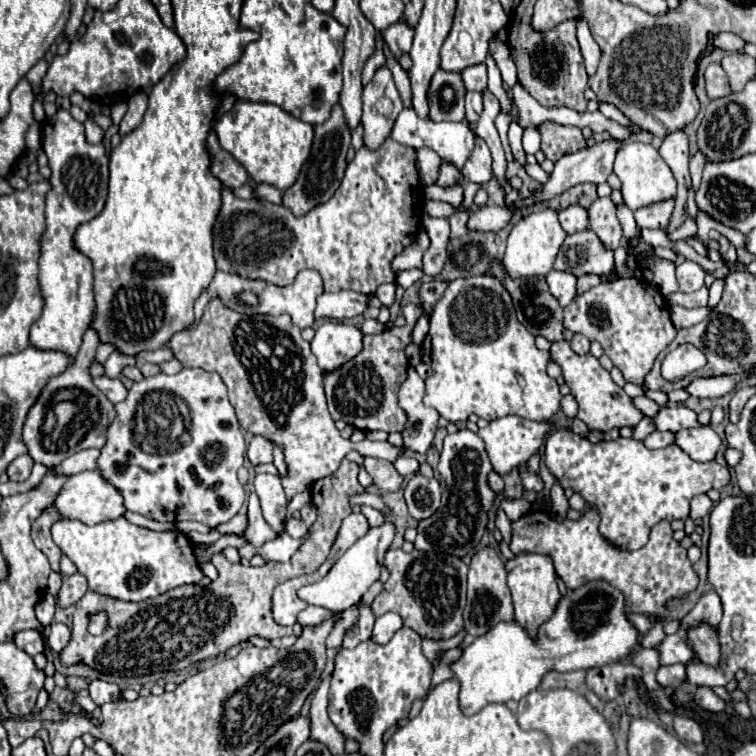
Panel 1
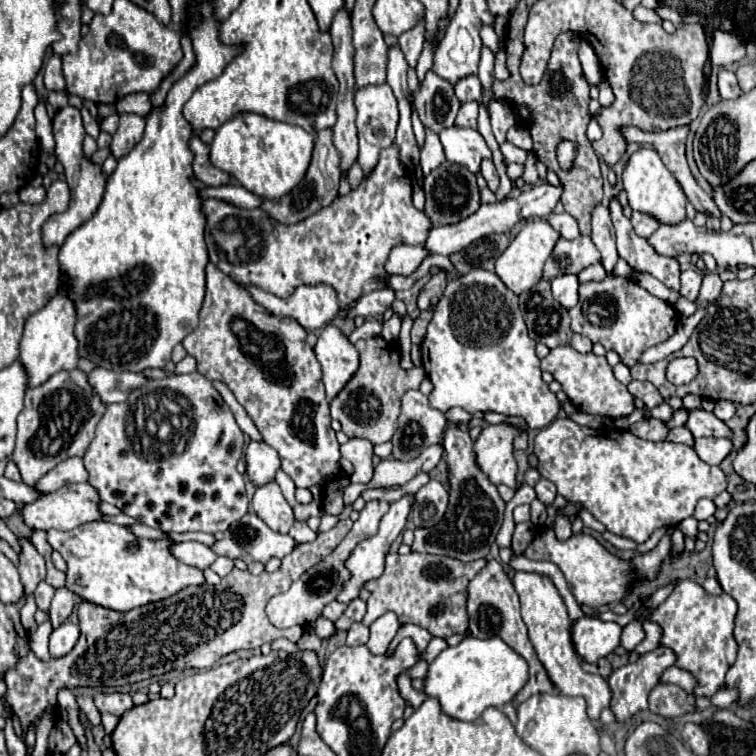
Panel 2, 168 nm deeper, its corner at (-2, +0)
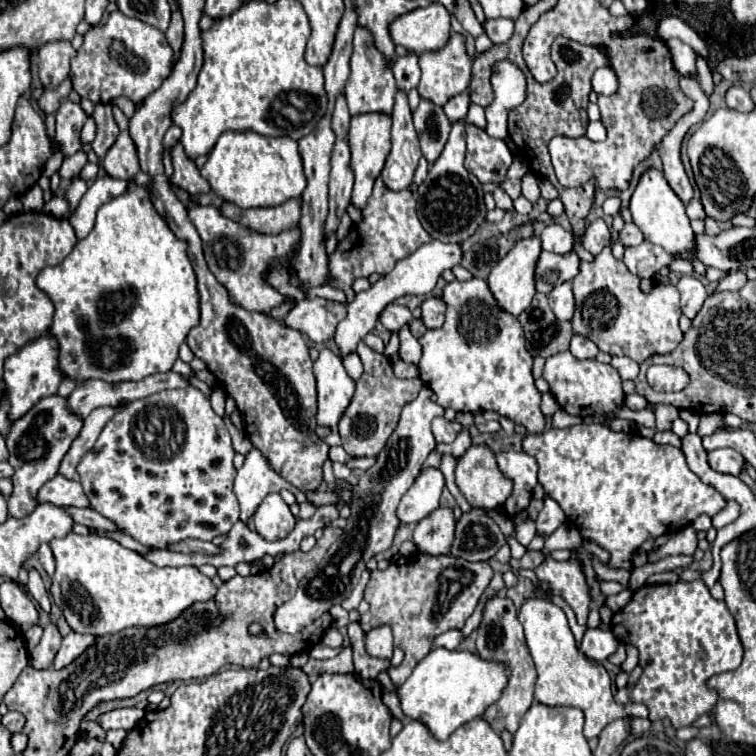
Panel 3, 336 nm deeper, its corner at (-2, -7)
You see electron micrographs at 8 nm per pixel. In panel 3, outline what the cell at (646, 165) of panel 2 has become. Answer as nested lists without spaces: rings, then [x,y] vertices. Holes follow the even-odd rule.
[[[649,169],[643,173],[629,205],[633,213],[633,223],[643,231],[645,239],[661,245],[667,253],[675,255],[677,259],[693,259],[695,255],[695,233],[689,225],[689,217],[685,213],[683,201],[671,191],[665,175],[657,169]]]

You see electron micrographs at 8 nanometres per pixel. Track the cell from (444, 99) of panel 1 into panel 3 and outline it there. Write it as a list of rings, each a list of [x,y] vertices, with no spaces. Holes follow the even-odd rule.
[[[421,101],[417,111],[413,113],[413,123],[421,139],[423,157],[433,163],[441,155],[451,131],[451,123],[443,115],[443,107],[437,107],[429,101]]]

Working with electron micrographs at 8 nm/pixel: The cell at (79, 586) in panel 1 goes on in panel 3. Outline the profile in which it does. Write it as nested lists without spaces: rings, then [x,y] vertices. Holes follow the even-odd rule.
[[[51,623],[45,631],[43,631],[43,637],[39,641],[39,645],[31,651],[29,655],[29,665],[35,667],[35,669],[47,669],[51,667],[57,651],[59,651],[59,645],[61,645],[61,635],[59,635],[59,629]]]

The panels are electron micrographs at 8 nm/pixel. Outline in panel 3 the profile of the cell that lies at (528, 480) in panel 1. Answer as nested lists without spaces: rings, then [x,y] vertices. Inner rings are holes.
[[[545,497],[545,505],[543,505],[543,509],[539,511],[539,515],[537,515],[537,533],[539,535],[551,535],[559,525],[563,525],[567,519],[565,519],[565,513],[561,511],[561,507],[553,501],[553,499],[549,499],[549,497]]]

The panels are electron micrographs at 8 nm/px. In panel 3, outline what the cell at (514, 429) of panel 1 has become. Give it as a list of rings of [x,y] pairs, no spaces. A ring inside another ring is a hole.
[[[485,445],[469,447],[455,467],[455,483],[471,507],[495,509],[511,495],[511,481],[497,471],[495,455]]]

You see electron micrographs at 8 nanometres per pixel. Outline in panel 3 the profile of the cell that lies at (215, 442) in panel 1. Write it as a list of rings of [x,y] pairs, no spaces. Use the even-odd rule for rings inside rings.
[[[193,385],[183,389],[171,389],[151,395],[155,397],[155,405],[159,407],[171,407],[173,411],[179,411],[183,415],[185,423],[185,441],[183,447],[171,459],[151,459],[151,455],[143,455],[139,447],[135,447],[135,435],[133,435],[133,423],[135,415],[139,413],[139,405],[151,405],[149,399],[129,403],[121,413],[117,413],[101,431],[101,435],[95,441],[93,451],[87,451],[83,459],[77,465],[77,473],[81,479],[81,487],[89,499],[89,507],[93,511],[99,511],[103,517],[111,519],[119,531],[133,537],[141,545],[153,547],[153,549],[167,549],[171,543],[179,543],[185,539],[201,539],[201,541],[213,541],[217,535],[227,535],[231,527],[239,521],[239,503],[233,495],[233,479],[235,479],[235,467],[233,467],[233,447],[231,447],[231,435],[219,415],[211,409],[209,399]]]

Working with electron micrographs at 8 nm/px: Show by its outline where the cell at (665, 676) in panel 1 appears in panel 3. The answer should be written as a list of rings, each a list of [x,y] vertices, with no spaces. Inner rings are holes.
[[[531,597],[523,603],[519,611],[519,621],[523,623],[525,639],[529,653],[533,657],[537,669],[535,683],[535,701],[549,707],[577,707],[585,715],[585,737],[599,737],[605,725],[615,719],[625,717],[647,717],[647,707],[639,703],[631,703],[631,709],[623,709],[613,701],[613,693],[609,687],[609,675],[601,663],[587,661],[585,655],[579,653],[575,637],[567,625],[567,617],[561,607],[551,603],[549,599]]]

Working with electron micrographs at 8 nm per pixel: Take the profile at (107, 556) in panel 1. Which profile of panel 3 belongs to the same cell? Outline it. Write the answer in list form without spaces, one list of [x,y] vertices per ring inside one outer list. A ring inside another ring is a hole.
[[[65,535],[61,539],[53,539],[51,543],[55,555],[55,573],[51,575],[49,595],[61,607],[63,617],[75,633],[87,635],[113,635],[127,627],[157,627],[177,619],[191,603],[207,601],[215,597],[217,587],[213,581],[199,573],[197,567],[155,567],[139,553],[121,547],[117,541],[99,535]]]

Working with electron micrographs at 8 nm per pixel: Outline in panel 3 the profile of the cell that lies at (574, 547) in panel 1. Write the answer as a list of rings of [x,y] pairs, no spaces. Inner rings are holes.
[[[547,555],[545,563],[535,569],[535,575],[539,581],[549,585],[551,595],[561,595],[565,599],[565,603],[575,611],[579,625],[587,625],[591,599],[581,563],[577,559],[555,561],[551,555]]]

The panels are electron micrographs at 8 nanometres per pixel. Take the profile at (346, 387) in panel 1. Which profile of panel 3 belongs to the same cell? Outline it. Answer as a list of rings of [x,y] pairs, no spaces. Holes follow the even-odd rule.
[[[359,343],[357,355],[365,367],[361,379],[357,381],[357,389],[353,395],[351,405],[343,413],[339,421],[339,435],[341,435],[341,445],[351,457],[375,457],[387,443],[389,435],[395,431],[401,409],[411,403],[419,389],[423,387],[421,379],[397,379],[391,369],[391,361],[369,349],[365,343]]]

